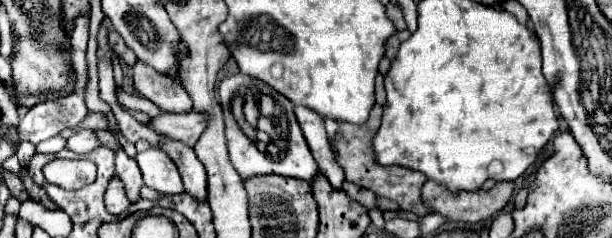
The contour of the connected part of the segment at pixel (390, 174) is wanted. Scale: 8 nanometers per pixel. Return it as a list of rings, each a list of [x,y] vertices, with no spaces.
[[[374,106],[372,112],[370,112],[370,118],[366,124],[362,126],[354,126],[354,124],[346,124],[342,122],[340,124],[340,130],[336,134],[336,142],[334,142],[334,148],[338,152],[336,160],[338,164],[342,166],[344,174],[346,174],[346,180],[348,182],[354,182],[362,188],[368,188],[372,190],[374,194],[380,194],[380,196],[386,196],[394,202],[398,202],[400,210],[414,210],[418,212],[420,216],[426,216],[430,214],[432,210],[428,210],[428,206],[422,202],[422,184],[428,180],[424,174],[416,172],[416,170],[400,170],[396,166],[380,166],[374,158],[374,152],[372,152],[372,136],[378,132],[380,128],[380,118],[382,118],[382,106]]]

